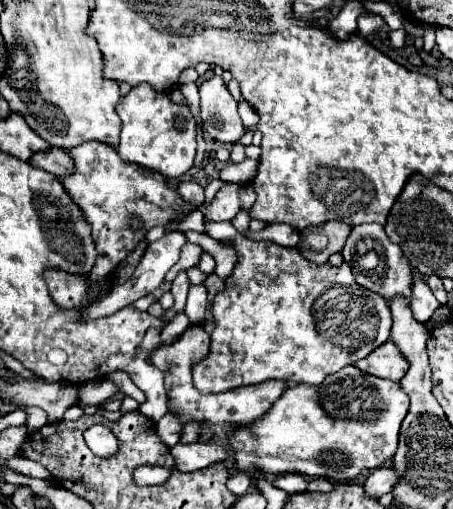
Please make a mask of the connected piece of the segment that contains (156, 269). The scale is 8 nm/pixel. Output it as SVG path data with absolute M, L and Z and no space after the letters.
M175 230L175 232L167 232L167 234L165 234L163 238L159 238L157 242L149 244L147 250L145 250L145 254L143 254L143 258L141 258L141 262L139 262L139 266L137 266L135 272L133 272L133 278L127 280L123 286L113 286L113 290L111 290L105 298L91 302L91 304L83 310L81 320L83 320L83 322L89 322L89 320L103 318L103 316L111 316L111 314L115 314L117 310L121 310L121 308L133 304L135 300L139 300L139 298L143 298L143 296L155 292L155 290L161 286L161 282L165 280L165 274L167 274L167 272L173 268L173 264L179 260L179 250L181 250L181 246L183 246L185 242L187 242L187 236L185 236L183 232L179 232L179 230Z

